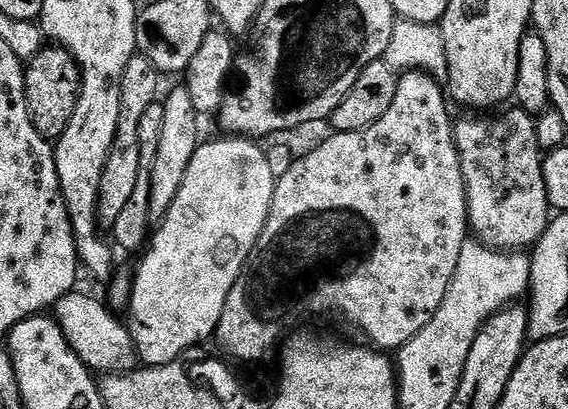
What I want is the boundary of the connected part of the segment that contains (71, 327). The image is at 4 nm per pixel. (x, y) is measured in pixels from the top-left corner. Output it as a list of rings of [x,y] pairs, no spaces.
[[[77,289],[70,291],[55,305],[55,318],[59,329],[63,329],[63,337],[67,337],[69,348],[94,373],[124,373],[134,370],[139,358],[128,326],[122,320],[120,323],[104,302],[101,304],[99,300],[92,299],[89,295],[80,295],[79,292]]]

